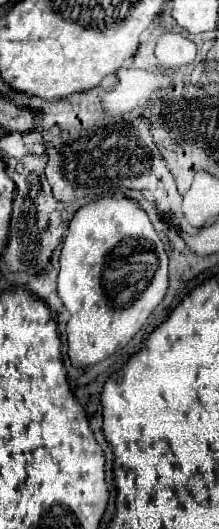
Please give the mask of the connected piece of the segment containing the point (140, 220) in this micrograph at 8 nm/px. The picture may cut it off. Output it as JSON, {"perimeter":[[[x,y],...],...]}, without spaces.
{"perimeter":[[[105,197],[81,207],[69,223],[59,263],[61,269],[57,279],[57,293],[69,311],[67,345],[73,367],[95,365],[113,355],[119,347],[125,347],[143,327],[155,307],[163,301],[169,285],[165,247],[157,237],[147,213],[139,207],[137,201],[127,197]]]}

